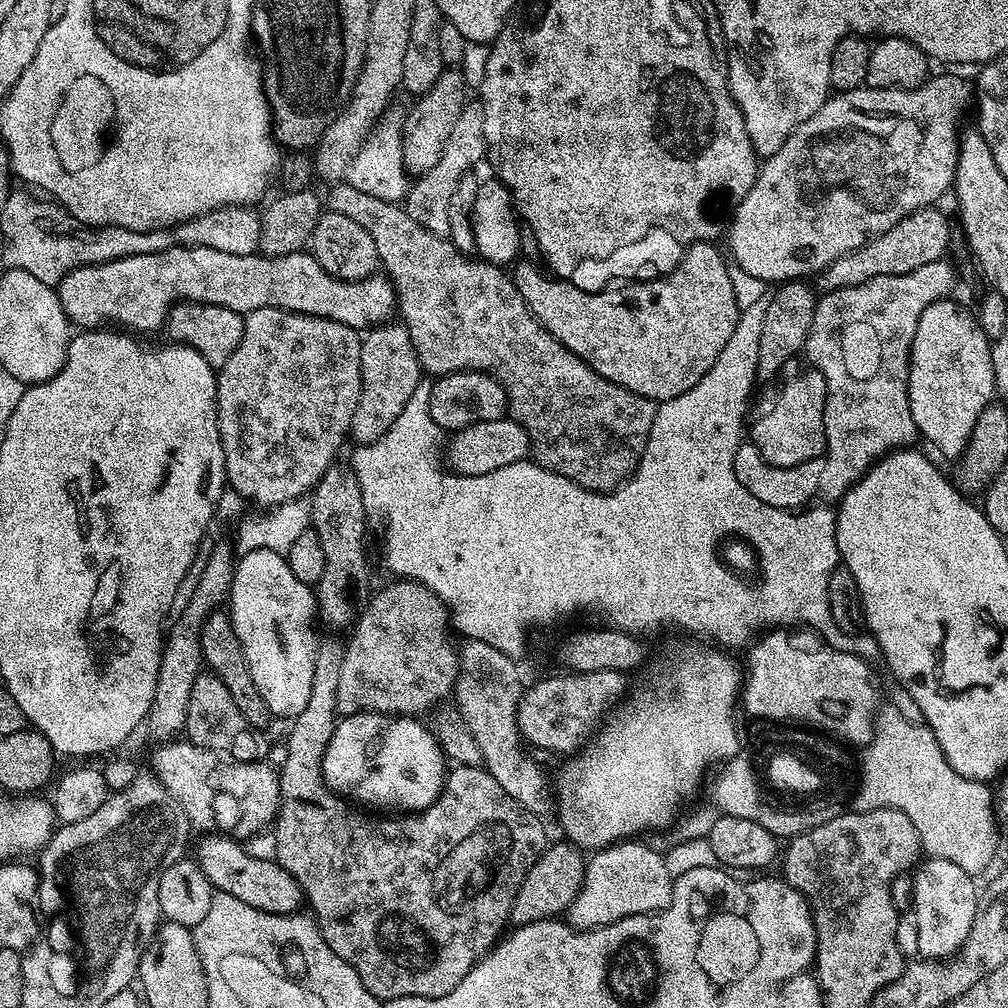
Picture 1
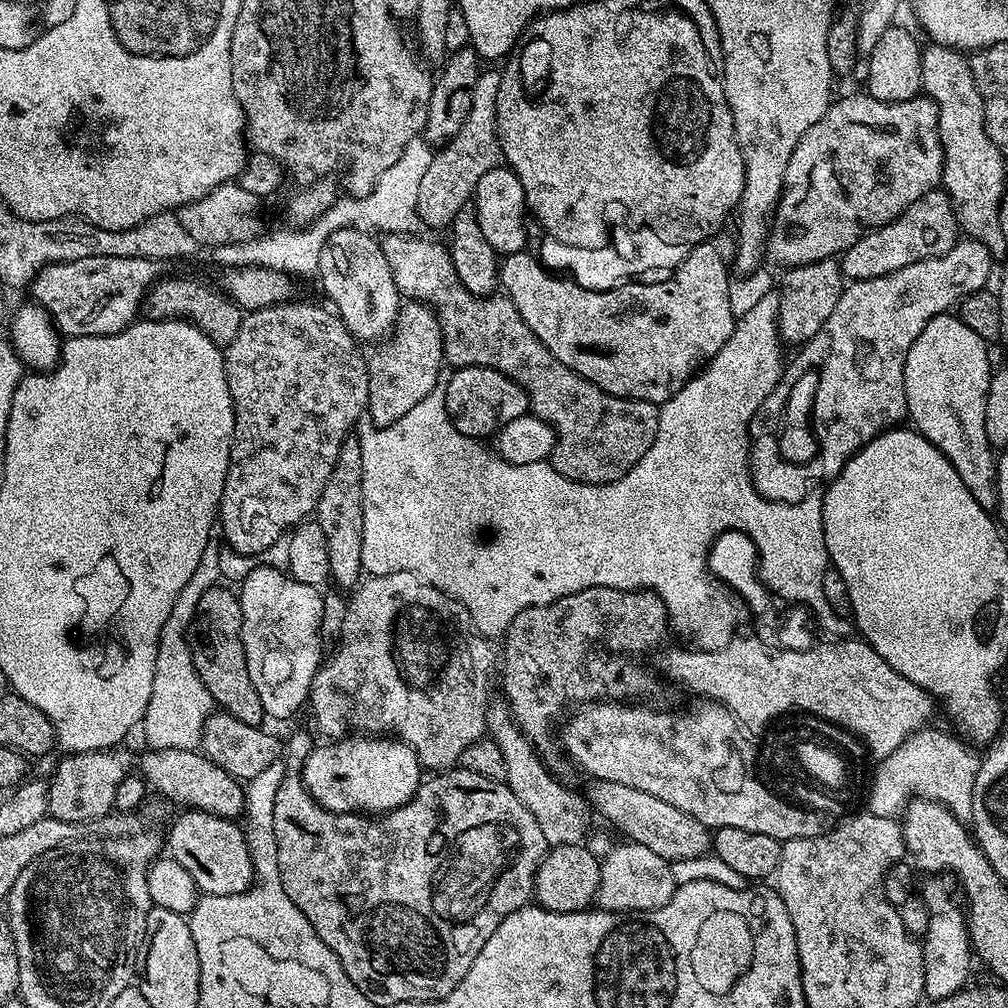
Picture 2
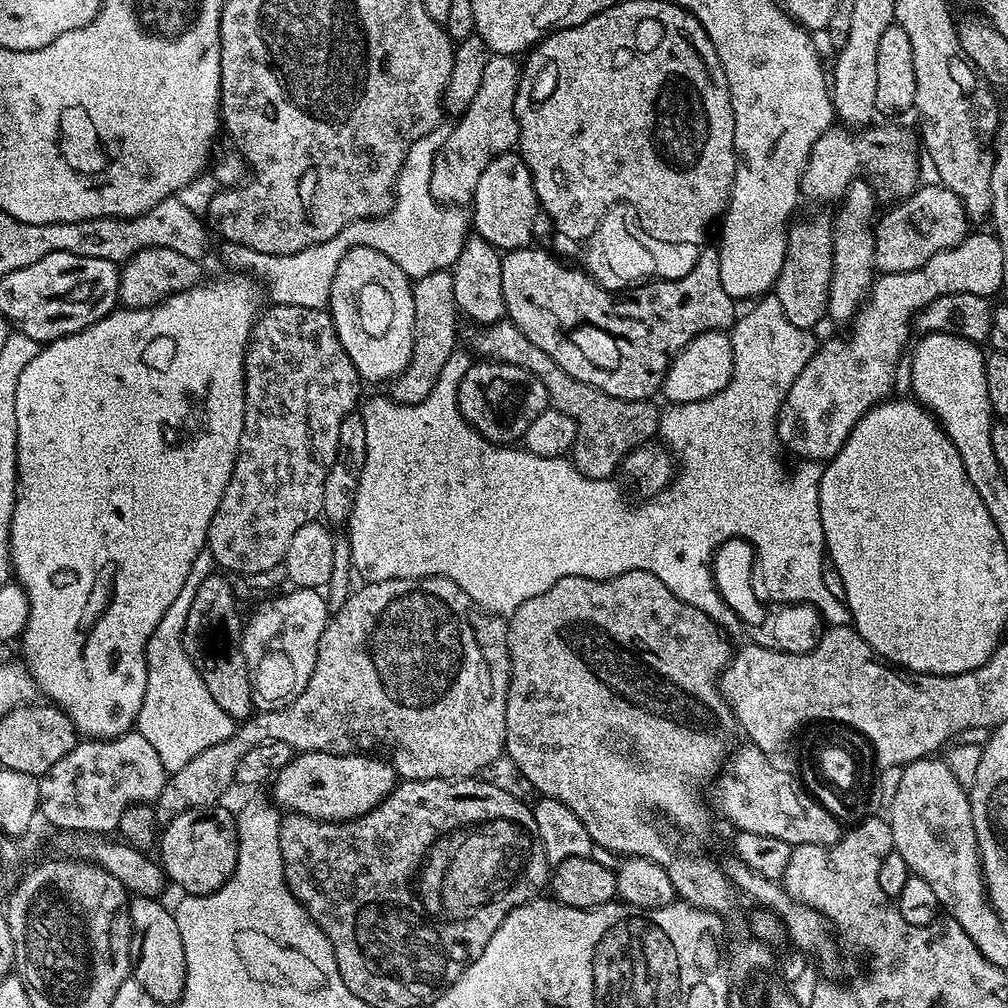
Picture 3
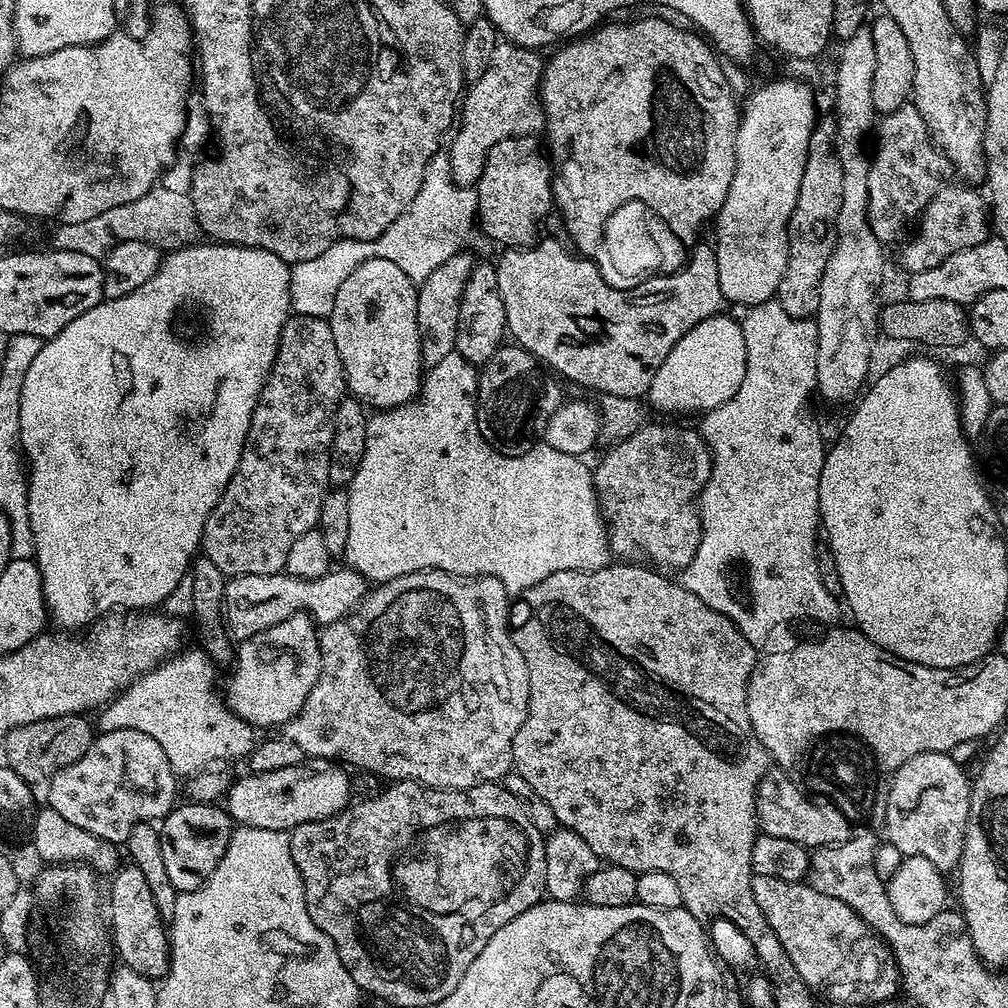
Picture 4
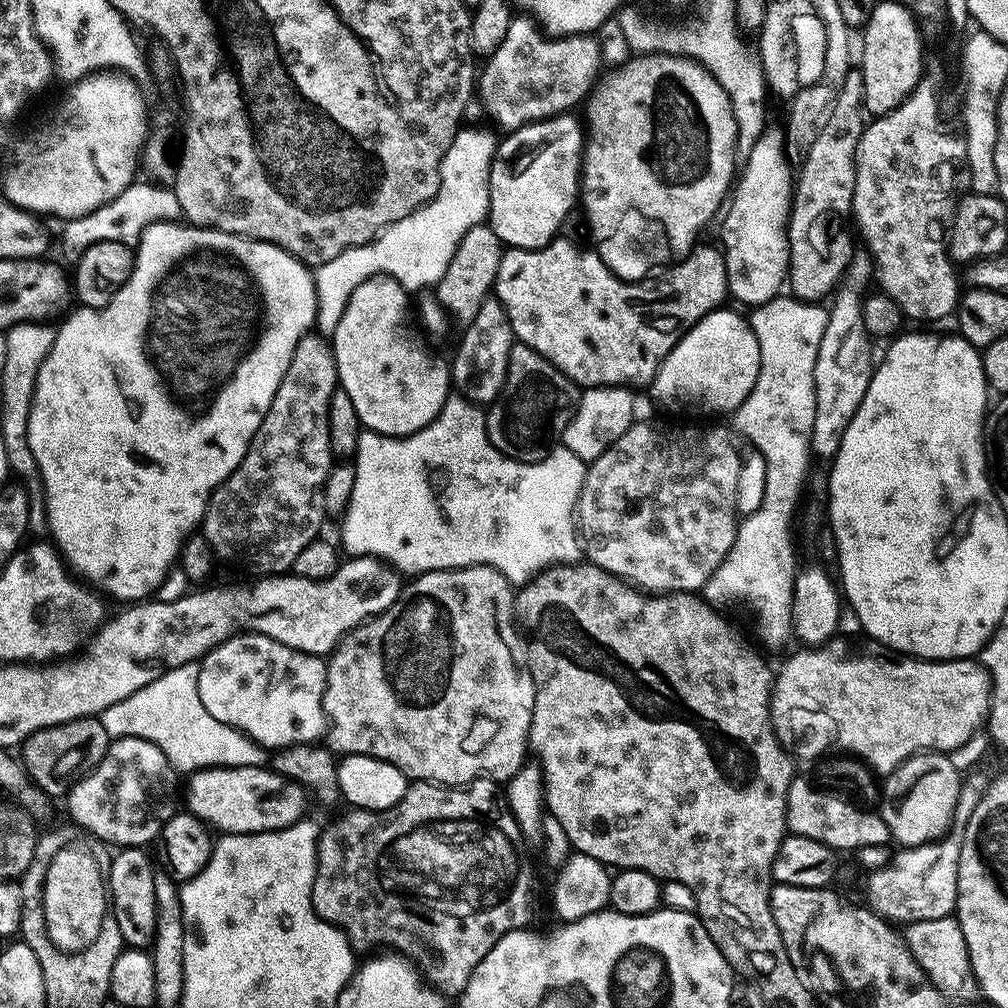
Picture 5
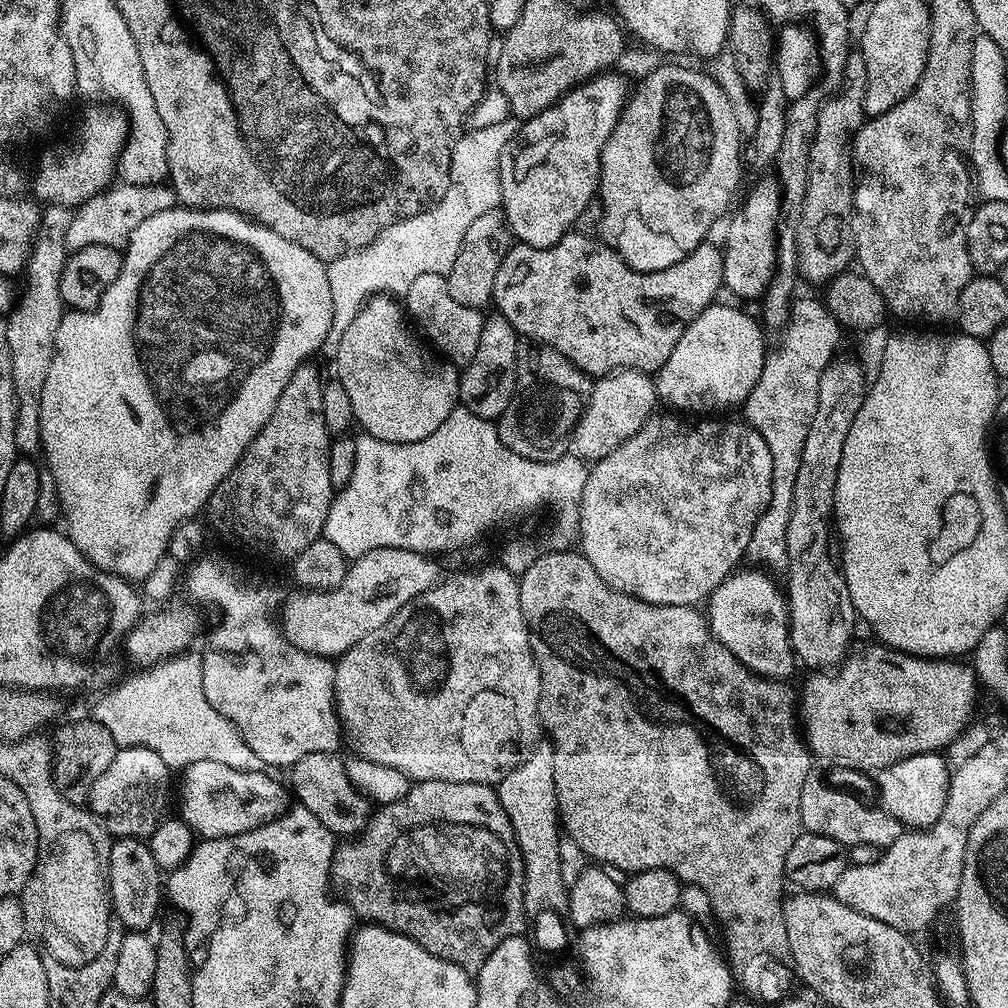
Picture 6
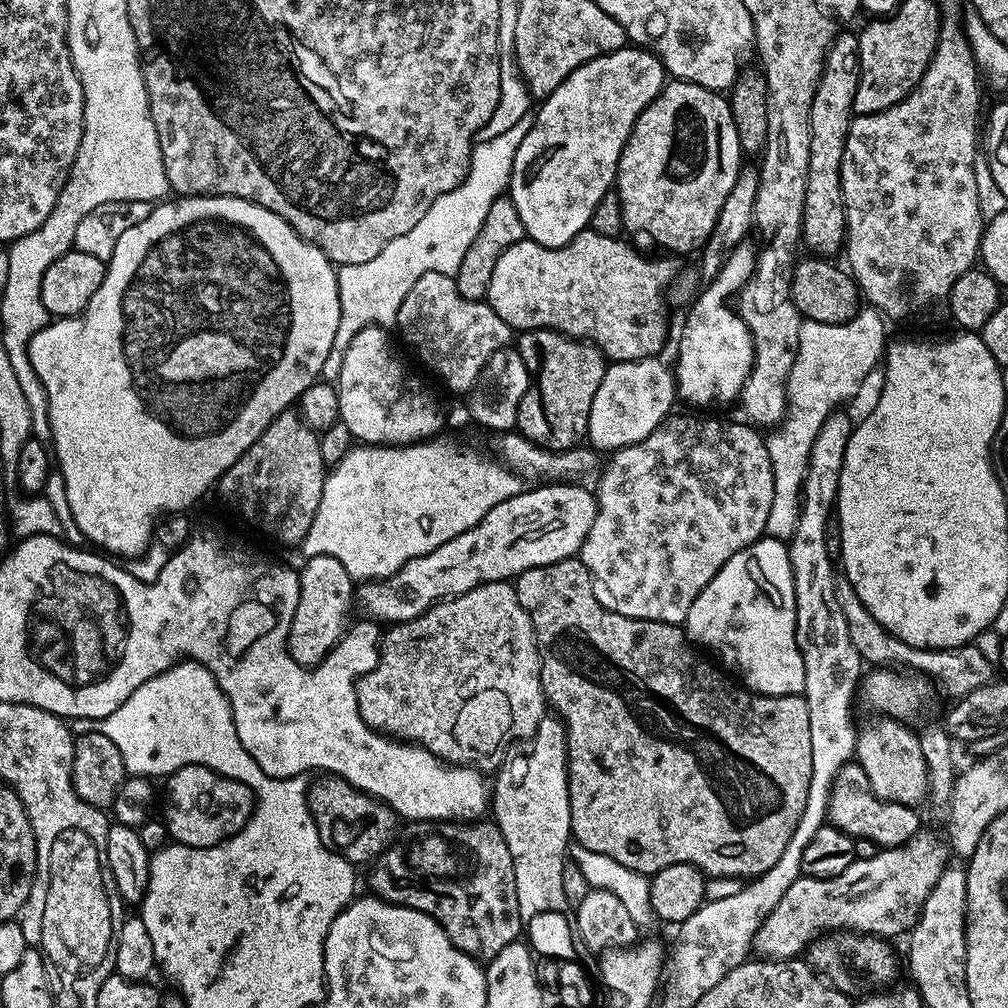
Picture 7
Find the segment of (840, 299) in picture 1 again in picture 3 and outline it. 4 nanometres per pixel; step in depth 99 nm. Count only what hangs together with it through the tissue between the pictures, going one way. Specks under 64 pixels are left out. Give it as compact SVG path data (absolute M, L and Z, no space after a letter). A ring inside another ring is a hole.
M973 231L958 246L942 250L922 266L909 272L885 272L872 281L868 299L864 301L856 319L851 321L852 337L849 340L828 340L819 345L810 362L798 374L790 394L786 394L784 405L780 407L780 418L776 421L776 434L783 438L804 460L827 462L842 450L850 430L858 426L861 420L875 404L881 403L893 395L892 383L896 380L896 367L900 364L900 355L909 347L908 335L914 332L916 313L922 311L934 298L946 294L969 292L979 296L995 297L996 291L1005 287L1002 282L1002 246L1000 240L991 231Z

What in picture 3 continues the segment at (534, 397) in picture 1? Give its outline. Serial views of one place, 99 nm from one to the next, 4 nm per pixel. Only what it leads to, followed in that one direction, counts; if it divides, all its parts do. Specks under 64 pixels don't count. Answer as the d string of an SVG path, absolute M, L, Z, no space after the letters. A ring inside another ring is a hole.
M507 318L499 320L497 324L481 324L469 329L467 347L477 357L530 370L539 378L542 386L546 386L549 405L574 418L576 437L570 459L572 465L586 478L607 480L615 477L634 449L657 439L661 409L655 408L652 400L614 398L586 382L578 382L578 378L570 378L570 374L558 367L546 350L538 350L538 346L534 346L534 342L530 342L530 338L526 338L526 334L522 334L522 330L518 330L518 326L514 326Z

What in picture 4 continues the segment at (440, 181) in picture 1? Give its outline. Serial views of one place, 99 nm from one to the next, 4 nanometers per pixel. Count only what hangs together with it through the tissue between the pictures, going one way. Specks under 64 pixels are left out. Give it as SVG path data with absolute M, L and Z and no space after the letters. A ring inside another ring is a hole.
M499 42L494 46L490 66L463 93L456 137L454 132L452 145L446 148L448 169L456 183L476 185L490 150L498 146L498 142L511 136L530 136L545 127L544 106L538 95L542 88L545 63L545 57L535 48L523 48L511 42Z

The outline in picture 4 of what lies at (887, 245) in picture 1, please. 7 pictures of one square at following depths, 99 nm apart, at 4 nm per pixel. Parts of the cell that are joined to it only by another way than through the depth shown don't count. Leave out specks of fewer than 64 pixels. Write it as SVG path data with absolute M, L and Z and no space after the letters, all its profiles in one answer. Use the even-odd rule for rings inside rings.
M948 182L940 187L920 213L915 225L916 233L915 228L911 233L912 241L910 236L900 252L900 264L905 268L905 273L930 270L930 266L946 262L950 254L958 254L958 250L970 250L970 246L978 246L978 242L986 242L990 238L990 208L985 197L980 197L975 187L955 183Z

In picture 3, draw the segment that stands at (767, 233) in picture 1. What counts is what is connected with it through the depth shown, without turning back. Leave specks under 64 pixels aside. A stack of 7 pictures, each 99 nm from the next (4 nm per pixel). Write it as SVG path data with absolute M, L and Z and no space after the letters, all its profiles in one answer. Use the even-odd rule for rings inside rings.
M896 122L880 123L860 131L833 126L824 132L822 138L814 142L808 165L804 168L800 179L801 193L807 199L809 196L812 200L836 202L854 181L866 178L881 201L899 202L912 195L921 183L917 133L913 129L911 132L908 128L899 128Z

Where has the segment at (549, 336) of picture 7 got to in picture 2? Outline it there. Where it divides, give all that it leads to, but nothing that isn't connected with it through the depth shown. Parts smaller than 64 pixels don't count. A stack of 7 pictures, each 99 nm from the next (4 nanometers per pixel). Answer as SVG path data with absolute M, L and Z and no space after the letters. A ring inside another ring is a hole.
M475 364L469 368L458 368L451 373L453 376L447 377L444 389L446 390L446 410L450 414L450 418L454 422L454 426L458 430L462 430L462 434L467 436L475 436L477 438L491 437L502 426L506 426L506 422L514 422L514 418L522 418L529 415L528 395L526 390L522 390L522 386L518 386L518 382L514 382L510 378L506 378L506 374L502 374L498 370L490 370Z

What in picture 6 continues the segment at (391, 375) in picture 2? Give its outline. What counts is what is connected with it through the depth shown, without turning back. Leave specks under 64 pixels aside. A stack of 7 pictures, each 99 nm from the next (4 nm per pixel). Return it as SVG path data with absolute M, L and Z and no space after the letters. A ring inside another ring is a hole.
M500 208L486 210L486 214L474 218L470 230L466 230L466 238L462 238L462 246L458 250L458 258L454 258L454 266L446 273L450 286L450 295L454 302L462 302L462 306L487 309L493 303L492 291L494 278L498 278L498 266L506 258L506 254L514 247L514 237L508 228L508 219Z

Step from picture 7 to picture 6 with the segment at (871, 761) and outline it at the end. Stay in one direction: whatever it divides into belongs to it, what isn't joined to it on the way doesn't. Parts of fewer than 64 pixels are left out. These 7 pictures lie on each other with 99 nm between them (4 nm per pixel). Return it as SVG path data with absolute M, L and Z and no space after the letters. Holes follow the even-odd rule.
M923 752L910 758L902 758L894 762L889 768L879 769L880 800L879 807L894 817L899 824L908 830L919 830L930 827L942 814L942 806L946 806L948 786L950 783L950 764L940 752Z

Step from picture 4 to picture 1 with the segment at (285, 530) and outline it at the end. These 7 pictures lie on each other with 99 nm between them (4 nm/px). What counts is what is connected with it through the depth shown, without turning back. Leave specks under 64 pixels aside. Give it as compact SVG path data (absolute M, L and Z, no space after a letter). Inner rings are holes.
M259 308L244 316L242 342L238 342L238 350L226 358L226 362L219 365L216 374L216 421L218 434L224 451L224 474L226 484L244 500L257 504L260 510L269 510L277 504L288 503L307 497L317 482L326 474L326 470L337 459L340 447L352 430L354 410L360 405L360 391L362 378L360 377L360 342L361 337L357 329L346 326L342 322L327 320L321 316L303 316L301 312L288 312L284 308Z

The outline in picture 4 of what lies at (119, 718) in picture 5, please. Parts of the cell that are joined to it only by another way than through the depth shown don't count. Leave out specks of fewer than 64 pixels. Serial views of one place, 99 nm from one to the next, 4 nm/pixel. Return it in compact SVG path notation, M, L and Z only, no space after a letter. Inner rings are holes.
M181 650L168 657L164 663L160 664L158 667L152 669L150 672L145 672L143 676L139 677L131 686L124 689L115 700L111 701L99 713L100 724L98 720L98 728L100 732L109 732L110 730L142 730L142 734L150 734L150 738L154 738L154 742L158 742L158 746L162 746L162 750L166 754L166 758L170 762L170 766L174 771L176 771L181 777L188 778L193 774L198 772L203 772L209 766L219 765L221 762L219 760L236 760L241 756L241 758L247 757L251 753L254 745L257 743L258 736L254 731L251 724L247 724L242 718L238 718L235 714L228 709L227 704L224 703L223 699L219 695L216 696L212 693L212 679L215 678L217 669L214 667L212 659L208 657L208 653L203 650L197 650L197 652L187 652L187 650Z

